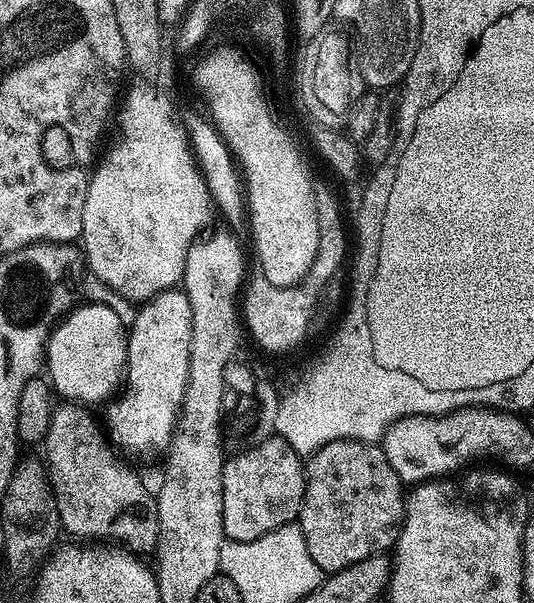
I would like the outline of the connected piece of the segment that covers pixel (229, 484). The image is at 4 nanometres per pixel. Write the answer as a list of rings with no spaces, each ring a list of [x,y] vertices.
[[[279,436],[267,438],[247,450],[233,453],[225,461],[222,472],[222,524],[225,539],[230,542],[249,542],[258,540],[258,536],[266,536],[266,532],[293,525],[299,519],[304,503],[305,477],[306,466],[302,456]]]

